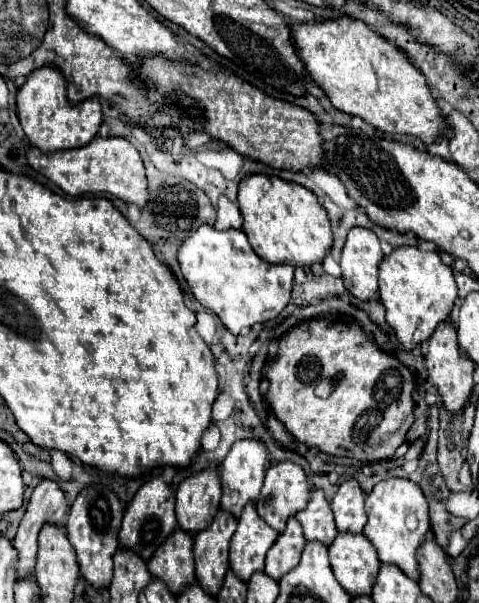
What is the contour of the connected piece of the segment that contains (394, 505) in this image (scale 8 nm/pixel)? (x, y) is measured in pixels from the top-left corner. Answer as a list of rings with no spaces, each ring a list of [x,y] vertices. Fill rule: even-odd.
[[[403,477],[383,479],[367,495],[365,511],[369,521],[363,529],[363,535],[367,535],[367,539],[373,541],[373,545],[377,547],[379,559],[383,563],[395,563],[397,567],[401,567],[405,575],[409,575],[411,579],[417,579],[419,571],[417,571],[415,551],[429,531],[427,499],[419,489],[419,485]]]

